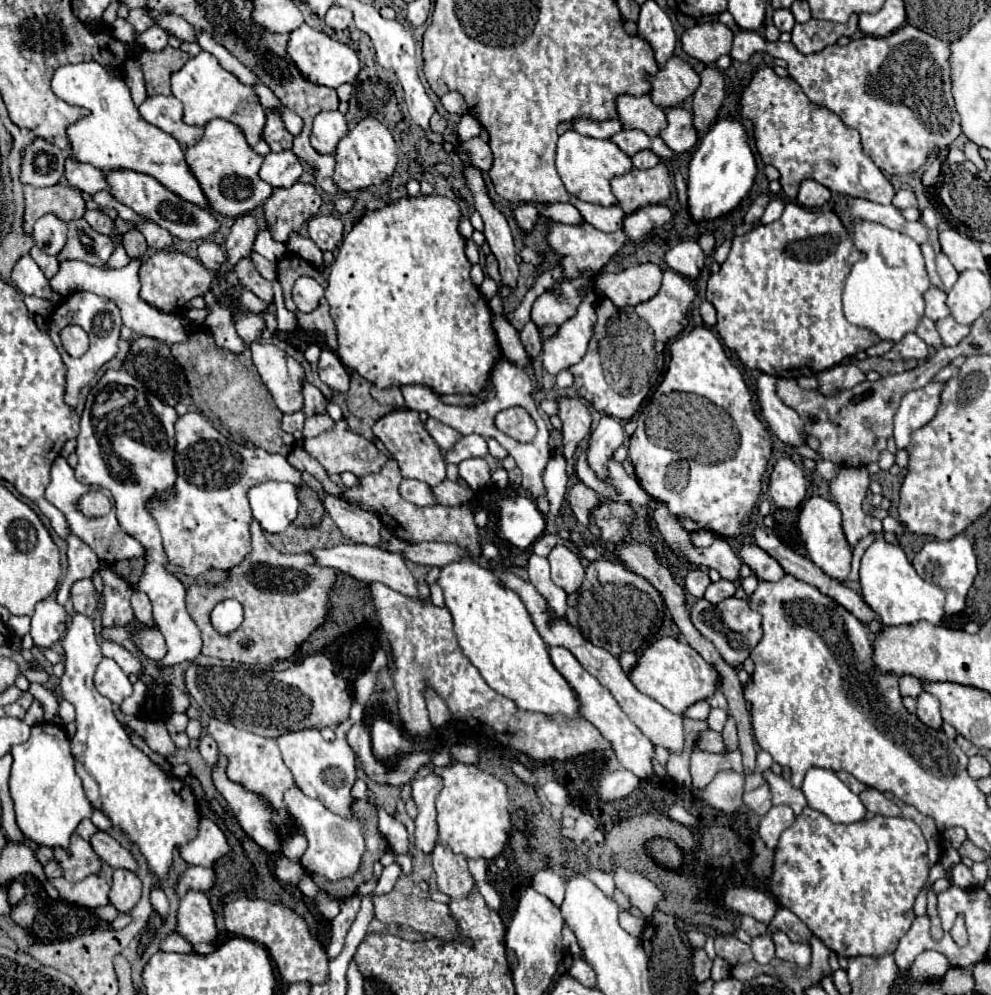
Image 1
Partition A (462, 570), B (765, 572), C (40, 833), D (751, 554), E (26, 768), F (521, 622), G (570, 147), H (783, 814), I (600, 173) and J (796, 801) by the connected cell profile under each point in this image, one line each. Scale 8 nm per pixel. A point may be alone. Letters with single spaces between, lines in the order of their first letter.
A F
B D
C E
G I
H
J

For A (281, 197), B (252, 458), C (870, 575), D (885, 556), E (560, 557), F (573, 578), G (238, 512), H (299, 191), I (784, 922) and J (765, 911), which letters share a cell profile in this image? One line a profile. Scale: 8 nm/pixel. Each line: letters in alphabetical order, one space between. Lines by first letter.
A H
B G
C D
E F
I
J

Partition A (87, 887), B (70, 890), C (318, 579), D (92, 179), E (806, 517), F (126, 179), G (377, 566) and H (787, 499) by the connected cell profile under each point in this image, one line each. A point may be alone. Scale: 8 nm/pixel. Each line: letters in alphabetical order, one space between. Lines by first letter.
A B
C
D
E
F
G
H

